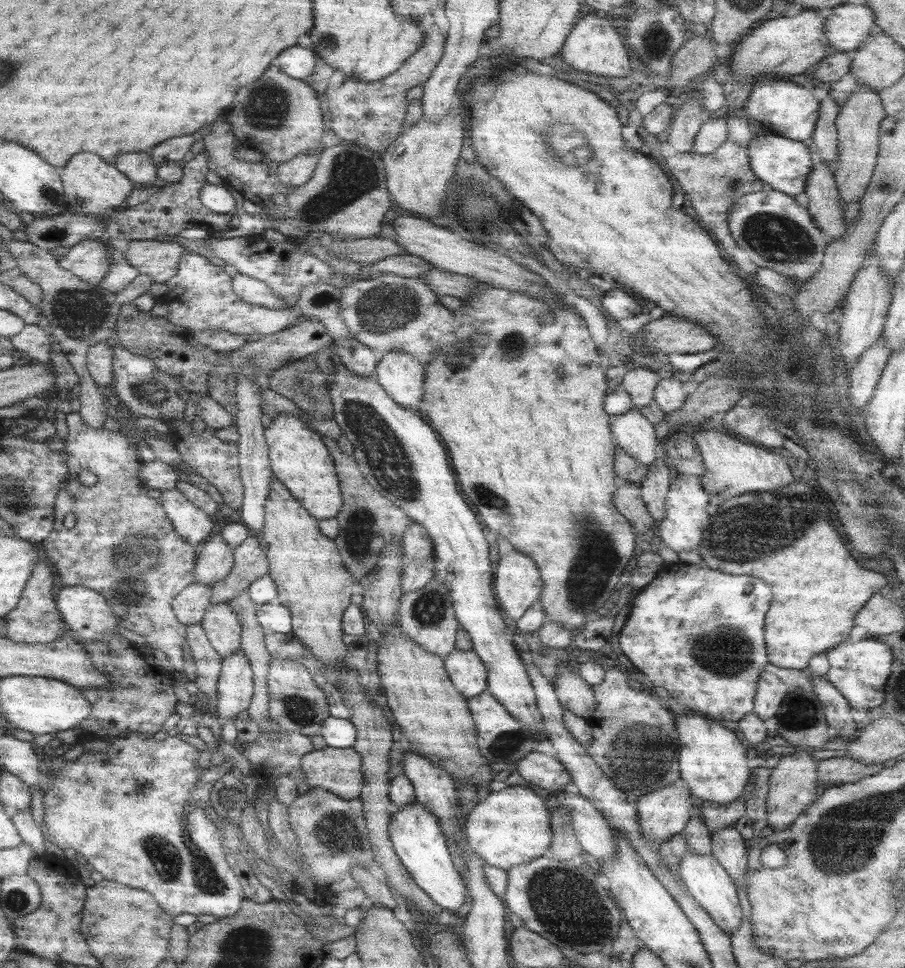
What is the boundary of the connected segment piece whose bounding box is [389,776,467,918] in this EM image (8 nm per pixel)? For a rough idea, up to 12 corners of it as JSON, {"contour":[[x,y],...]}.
{"contour":[[405,776],[389,782],[395,854],[457,916],[467,886],[437,818]]}

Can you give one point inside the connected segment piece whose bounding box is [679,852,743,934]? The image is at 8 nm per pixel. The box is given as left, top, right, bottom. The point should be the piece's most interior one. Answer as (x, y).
(707, 882)

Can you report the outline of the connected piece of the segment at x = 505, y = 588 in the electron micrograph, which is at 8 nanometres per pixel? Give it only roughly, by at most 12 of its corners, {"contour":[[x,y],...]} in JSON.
{"contour":[[511,550],[493,572],[493,596],[517,622],[541,596],[533,560]]}

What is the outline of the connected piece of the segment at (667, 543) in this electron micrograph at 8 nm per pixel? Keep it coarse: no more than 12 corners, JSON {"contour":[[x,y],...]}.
{"contour":[[673,478],[659,540],[673,552],[697,550],[709,496],[699,482]]}

